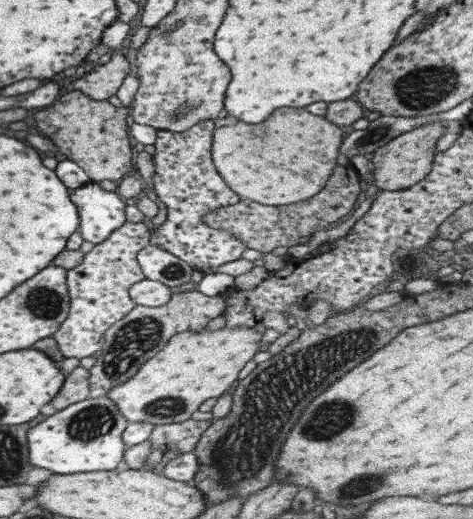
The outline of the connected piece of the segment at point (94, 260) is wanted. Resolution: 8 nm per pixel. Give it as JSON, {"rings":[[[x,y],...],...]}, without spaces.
{"rings":[[[147,221],[125,222],[114,229],[102,243],[83,254],[79,265],[66,270],[68,315],[57,331],[50,335],[64,358],[83,359],[99,351],[105,330],[127,315],[136,305],[129,298],[128,289],[133,283],[144,278],[136,255],[140,249],[150,246],[150,233],[151,228]]]}

